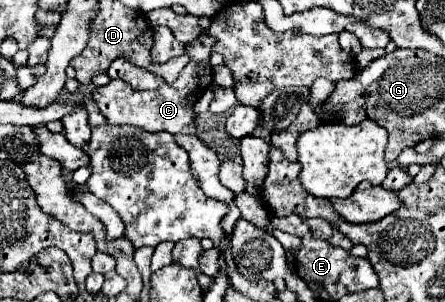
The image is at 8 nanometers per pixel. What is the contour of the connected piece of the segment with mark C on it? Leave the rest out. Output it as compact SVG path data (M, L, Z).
M201 35L199 41L193 41L187 45L187 55L189 55L189 63L187 67L181 71L179 79L173 85L163 85L157 91L135 91L129 83L121 81L121 79L113 79L109 85L105 87L97 87L93 91L93 101L97 103L99 111L105 115L109 125L135 125L141 127L145 131L157 133L157 131L167 131L173 135L197 135L195 123L193 123L193 105L197 101L199 89L203 91L205 85L209 85L213 81L211 75L211 63L209 63L209 55L211 55L211 47L213 47L213 37L209 35Z

